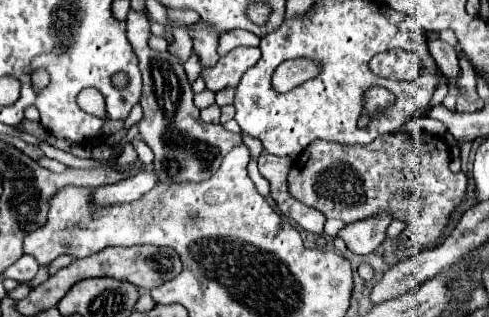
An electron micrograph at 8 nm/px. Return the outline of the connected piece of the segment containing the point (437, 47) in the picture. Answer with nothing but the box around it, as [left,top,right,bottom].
[427,33,461,81]

